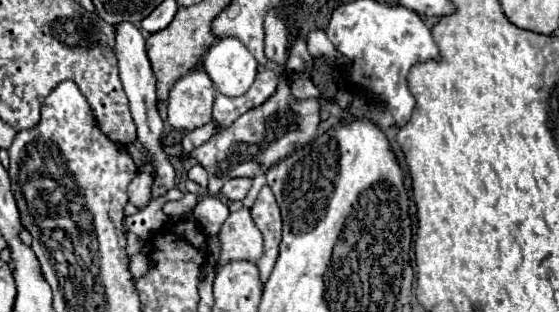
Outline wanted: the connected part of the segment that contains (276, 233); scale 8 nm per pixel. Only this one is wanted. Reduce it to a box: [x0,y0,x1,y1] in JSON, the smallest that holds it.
[250,185,282,283]

